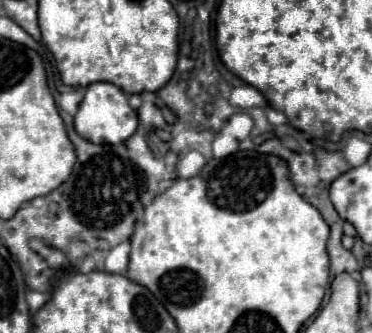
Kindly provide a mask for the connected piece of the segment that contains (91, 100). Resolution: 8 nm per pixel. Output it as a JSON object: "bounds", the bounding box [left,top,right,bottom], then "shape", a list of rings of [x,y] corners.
{"bounds":[81,81,137,145],"shape":[[[107,81],[91,83],[85,89],[81,101],[81,137],[89,137],[89,141],[97,141],[97,145],[101,143],[117,145],[121,141],[127,141],[137,131],[137,111],[129,107],[127,99],[129,97],[113,83]]]}

